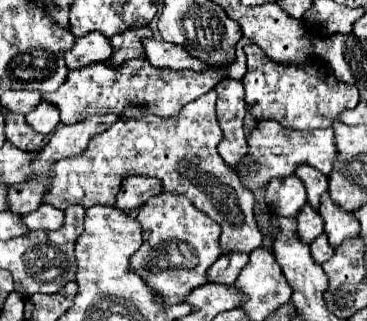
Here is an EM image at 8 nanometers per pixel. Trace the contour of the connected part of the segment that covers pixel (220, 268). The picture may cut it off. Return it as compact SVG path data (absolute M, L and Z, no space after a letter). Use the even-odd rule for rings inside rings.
M236 253L236 257L220 257L208 271L206 281L218 283L218 285L232 285L234 277L238 277L242 265L246 265L248 257L242 257L242 253Z

